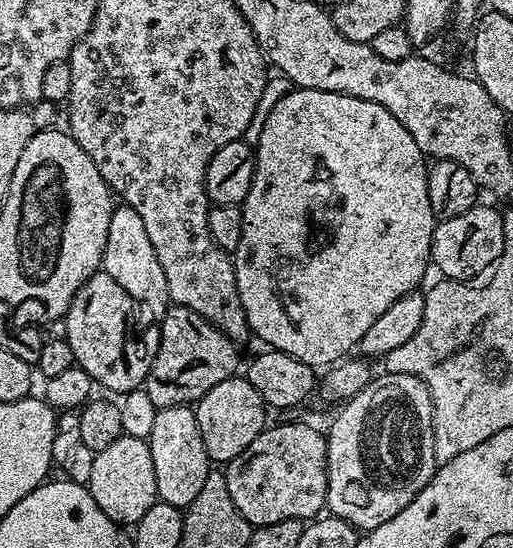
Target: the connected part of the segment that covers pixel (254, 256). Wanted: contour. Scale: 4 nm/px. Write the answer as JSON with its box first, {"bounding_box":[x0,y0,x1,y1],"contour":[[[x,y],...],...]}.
{"bounding_box":[232,88,438,370],"contour":[[[296,88],[285,94],[285,97],[274,106],[274,110],[270,111],[270,116],[266,119],[266,126],[262,126],[262,134],[254,147],[256,150],[256,169],[254,170],[254,178],[250,186],[250,194],[245,198],[242,205],[244,214],[242,242],[238,242],[238,250],[232,256],[232,265],[236,271],[238,298],[242,298],[242,310],[246,314],[248,330],[253,337],[256,335],[264,343],[261,345],[267,346],[269,349],[281,352],[282,354],[290,354],[290,358],[298,358],[298,362],[306,362],[314,370],[324,370],[335,364],[337,360],[345,359],[351,353],[348,351],[351,348],[353,351],[359,345],[362,334],[366,334],[366,330],[370,330],[372,323],[378,322],[378,318],[382,318],[382,314],[386,314],[386,310],[390,310],[390,306],[394,306],[394,302],[398,302],[398,298],[408,295],[409,292],[415,292],[421,287],[420,279],[423,278],[424,271],[430,268],[430,261],[432,259],[432,235],[438,223],[434,210],[430,210],[430,190],[428,189],[429,165],[426,163],[424,153],[420,151],[418,142],[414,142],[414,138],[410,138],[409,132],[406,131],[406,126],[402,126],[402,122],[398,122],[398,118],[394,118],[394,114],[390,114],[390,110],[382,110],[382,106],[378,106],[378,102],[354,98],[341,92],[310,90],[309,88]]]}

